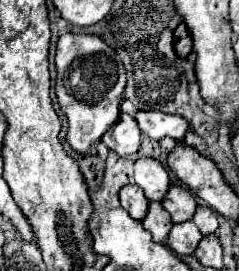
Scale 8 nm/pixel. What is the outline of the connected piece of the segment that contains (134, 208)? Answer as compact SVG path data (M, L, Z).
M126 184L126 186L122 186L118 198L120 198L120 206L122 206L132 218L140 220L142 216L146 216L146 204L148 204L148 200L146 200L142 188L138 188L136 184Z

